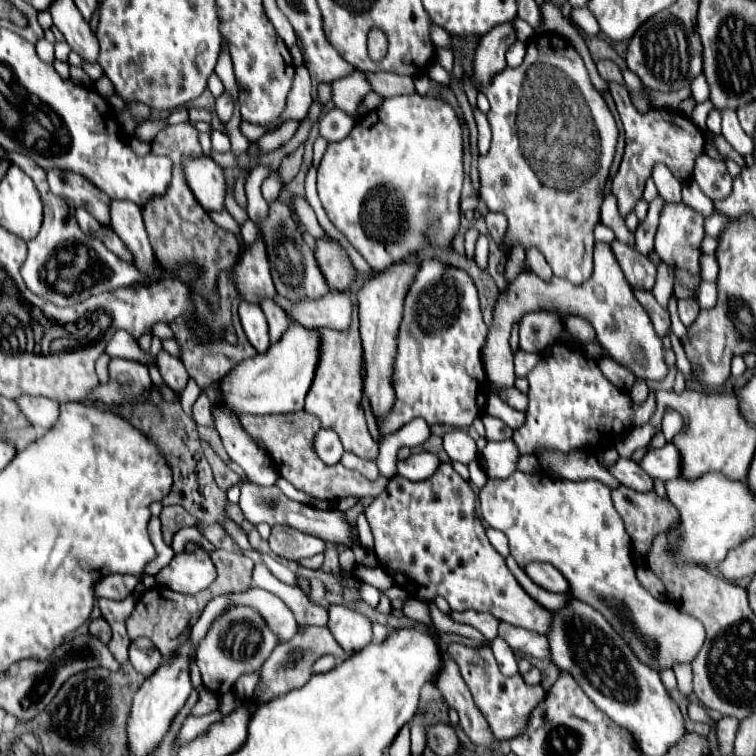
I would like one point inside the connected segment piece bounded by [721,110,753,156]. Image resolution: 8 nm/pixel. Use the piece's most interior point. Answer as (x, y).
(732, 131)

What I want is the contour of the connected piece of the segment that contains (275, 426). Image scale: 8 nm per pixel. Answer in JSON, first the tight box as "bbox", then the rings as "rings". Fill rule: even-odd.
{"bbox":[239,412,389,502],"rings":[[[297,412],[297,414],[265,414],[265,416],[251,416],[251,414],[239,414],[239,422],[245,428],[245,432],[253,438],[253,440],[261,440],[265,444],[265,450],[269,454],[269,458],[273,460],[273,464],[277,466],[277,472],[281,478],[285,478],[287,482],[291,482],[297,490],[319,498],[319,500],[327,500],[333,502],[335,498],[347,498],[347,496],[355,496],[355,498],[377,498],[389,478],[379,476],[377,480],[367,480],[365,476],[361,476],[355,470],[347,470],[343,464],[333,464],[327,466],[325,462],[321,462],[313,450],[313,436],[321,430],[321,422],[317,422],[315,416],[311,416],[309,412]]]}

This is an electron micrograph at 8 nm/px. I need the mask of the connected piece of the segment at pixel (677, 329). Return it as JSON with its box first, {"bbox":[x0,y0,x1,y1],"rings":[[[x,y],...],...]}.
{"bbox":[668,294,687,339],"rings":[[[672,294],[669,304],[668,304],[668,310],[670,313],[671,318],[671,329],[674,332],[674,334],[681,339],[684,337],[687,333],[687,328],[684,326],[684,324],[681,322],[678,312],[677,312],[677,298],[674,294]]]}

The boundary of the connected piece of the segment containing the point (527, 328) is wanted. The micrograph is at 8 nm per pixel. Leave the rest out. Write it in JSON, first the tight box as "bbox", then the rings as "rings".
{"bbox":[519,312,563,352],"rings":[[[529,312],[519,320],[519,348],[525,352],[543,352],[559,340],[563,324],[555,312]]]}

